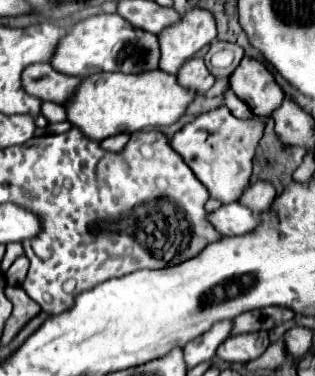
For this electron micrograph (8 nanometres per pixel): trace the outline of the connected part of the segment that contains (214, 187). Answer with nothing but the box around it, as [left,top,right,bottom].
[172,105,264,203]

